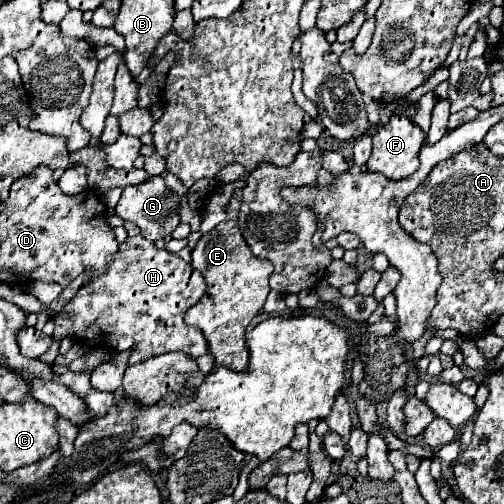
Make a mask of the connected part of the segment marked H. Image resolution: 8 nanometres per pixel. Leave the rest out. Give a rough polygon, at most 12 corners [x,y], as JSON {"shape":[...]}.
{"shape":[[127,237],[53,317],[53,341],[129,365],[207,353],[187,261]]}

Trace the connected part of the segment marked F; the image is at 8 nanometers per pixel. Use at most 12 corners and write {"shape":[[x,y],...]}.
{"shape":[[393,115],[375,135],[367,169],[405,179],[419,167],[423,131]]}

